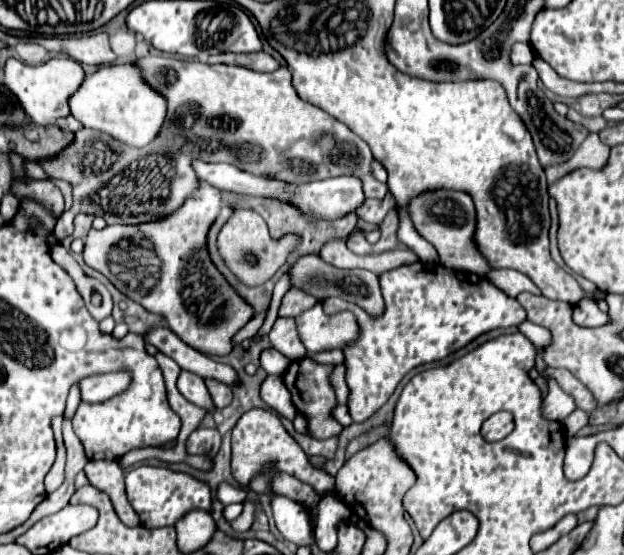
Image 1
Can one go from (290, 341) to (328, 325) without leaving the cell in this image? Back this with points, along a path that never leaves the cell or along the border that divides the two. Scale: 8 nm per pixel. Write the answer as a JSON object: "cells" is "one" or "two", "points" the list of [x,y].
{"cells":"two","points":[[295,319],[297,330],[299,336],[301,337],[301,342],[303,343],[303,346],[307,349],[307,352]]}

